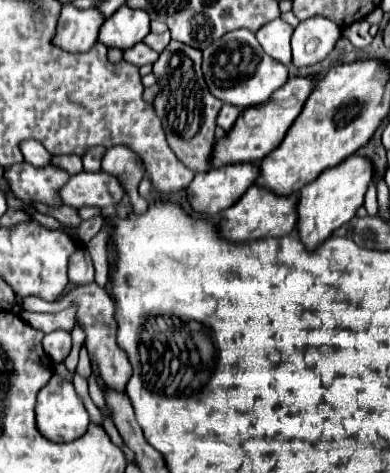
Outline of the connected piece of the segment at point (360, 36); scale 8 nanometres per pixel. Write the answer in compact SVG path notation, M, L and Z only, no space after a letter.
M360 21L360 23L352 23L352 25L344 27L344 29L342 29L342 35L348 37L348 39L354 43L354 47L364 49L364 47L368 47L370 41L372 41L368 29L370 29L370 23L368 23L368 21Z

